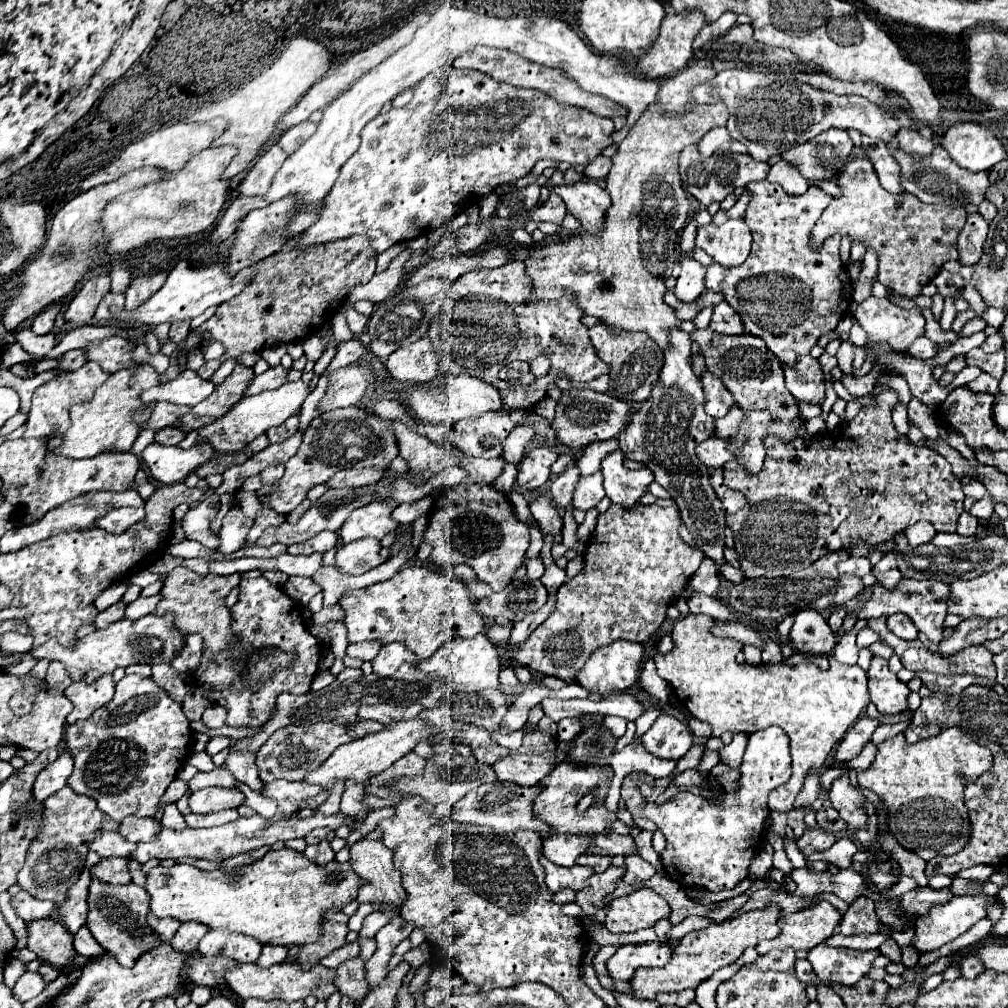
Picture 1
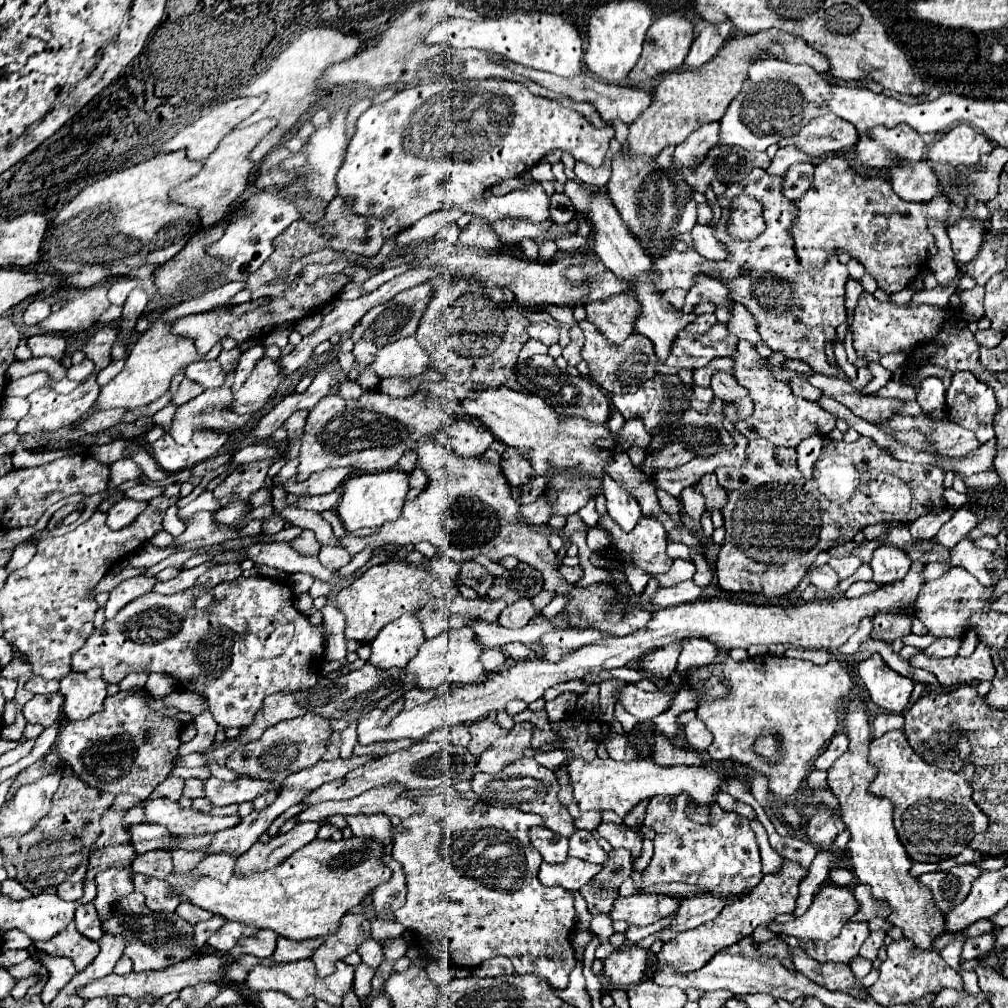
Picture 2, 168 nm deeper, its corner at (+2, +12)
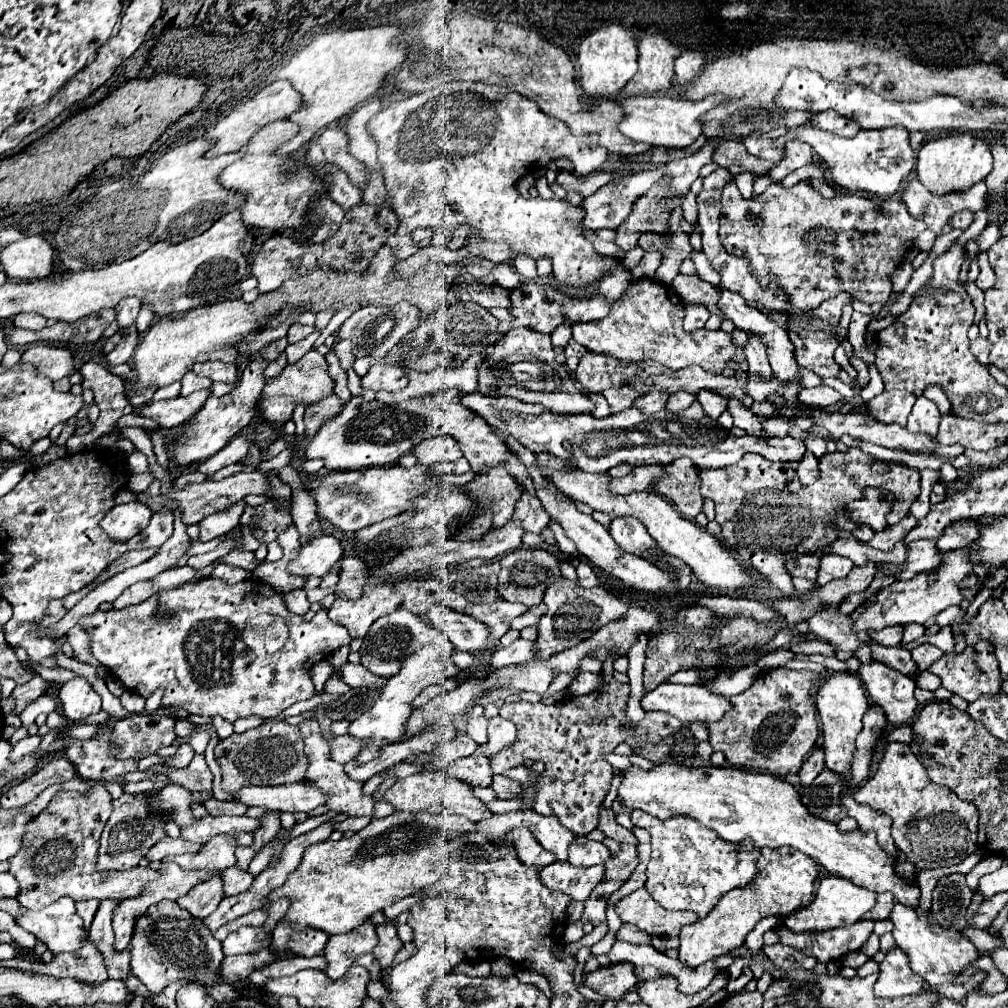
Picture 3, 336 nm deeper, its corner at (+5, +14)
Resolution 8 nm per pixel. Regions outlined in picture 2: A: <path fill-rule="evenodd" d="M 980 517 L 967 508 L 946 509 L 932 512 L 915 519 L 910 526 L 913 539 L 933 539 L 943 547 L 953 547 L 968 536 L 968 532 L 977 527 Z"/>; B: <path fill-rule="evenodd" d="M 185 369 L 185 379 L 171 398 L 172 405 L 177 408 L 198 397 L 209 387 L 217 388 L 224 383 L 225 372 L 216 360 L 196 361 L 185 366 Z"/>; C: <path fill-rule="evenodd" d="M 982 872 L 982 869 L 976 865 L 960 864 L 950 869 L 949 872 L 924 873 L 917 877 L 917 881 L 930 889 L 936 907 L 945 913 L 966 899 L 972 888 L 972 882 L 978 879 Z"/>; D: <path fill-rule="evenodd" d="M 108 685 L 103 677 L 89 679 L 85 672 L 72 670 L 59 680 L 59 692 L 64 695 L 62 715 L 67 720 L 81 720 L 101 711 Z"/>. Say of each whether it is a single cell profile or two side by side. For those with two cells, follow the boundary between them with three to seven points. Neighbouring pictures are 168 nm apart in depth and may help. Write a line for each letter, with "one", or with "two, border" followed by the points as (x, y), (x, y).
A: two, border (954, 509), (949, 519), (934, 535), (935, 537)
B: two, border (185, 378), (193, 380), (205, 389)
C: one
D: one

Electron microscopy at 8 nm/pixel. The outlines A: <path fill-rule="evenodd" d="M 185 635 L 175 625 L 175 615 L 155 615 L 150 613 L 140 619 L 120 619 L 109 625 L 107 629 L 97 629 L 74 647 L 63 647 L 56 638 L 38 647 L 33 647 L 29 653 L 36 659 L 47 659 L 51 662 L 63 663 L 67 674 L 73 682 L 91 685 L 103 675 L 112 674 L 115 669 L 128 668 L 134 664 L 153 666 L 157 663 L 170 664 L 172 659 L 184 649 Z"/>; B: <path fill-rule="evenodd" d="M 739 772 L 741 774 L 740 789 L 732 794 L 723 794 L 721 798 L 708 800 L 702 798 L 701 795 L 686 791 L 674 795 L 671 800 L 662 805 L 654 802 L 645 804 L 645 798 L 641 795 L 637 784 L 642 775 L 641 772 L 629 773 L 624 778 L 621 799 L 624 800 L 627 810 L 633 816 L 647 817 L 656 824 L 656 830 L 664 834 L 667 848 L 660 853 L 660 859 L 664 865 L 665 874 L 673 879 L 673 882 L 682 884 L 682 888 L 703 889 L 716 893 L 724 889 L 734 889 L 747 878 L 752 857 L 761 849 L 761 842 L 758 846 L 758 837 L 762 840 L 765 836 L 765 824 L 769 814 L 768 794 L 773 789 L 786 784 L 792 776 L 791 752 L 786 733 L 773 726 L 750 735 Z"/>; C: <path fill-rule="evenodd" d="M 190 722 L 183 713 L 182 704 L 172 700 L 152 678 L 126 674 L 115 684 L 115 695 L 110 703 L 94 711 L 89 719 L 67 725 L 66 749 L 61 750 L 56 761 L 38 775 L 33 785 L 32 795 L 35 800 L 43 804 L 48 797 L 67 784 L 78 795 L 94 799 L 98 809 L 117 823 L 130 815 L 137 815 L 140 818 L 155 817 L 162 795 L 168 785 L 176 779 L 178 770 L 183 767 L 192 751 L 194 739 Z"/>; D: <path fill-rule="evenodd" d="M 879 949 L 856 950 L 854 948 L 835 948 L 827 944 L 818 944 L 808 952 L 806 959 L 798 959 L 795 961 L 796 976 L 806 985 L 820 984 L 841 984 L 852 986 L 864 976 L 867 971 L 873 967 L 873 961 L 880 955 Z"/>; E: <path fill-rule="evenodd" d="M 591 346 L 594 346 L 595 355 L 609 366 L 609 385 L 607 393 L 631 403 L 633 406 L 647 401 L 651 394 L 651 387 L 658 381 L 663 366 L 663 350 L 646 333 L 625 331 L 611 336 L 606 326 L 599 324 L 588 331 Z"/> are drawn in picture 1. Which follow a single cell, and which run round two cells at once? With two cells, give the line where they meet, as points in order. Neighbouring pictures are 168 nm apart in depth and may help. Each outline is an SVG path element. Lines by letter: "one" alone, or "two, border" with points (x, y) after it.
A: one
B: one
C: two, border (66, 749), (73, 758), (73, 767), (67, 778), (67, 783)
D: two, border (805, 959), (810, 963), (812, 971), (821, 983)
E: one

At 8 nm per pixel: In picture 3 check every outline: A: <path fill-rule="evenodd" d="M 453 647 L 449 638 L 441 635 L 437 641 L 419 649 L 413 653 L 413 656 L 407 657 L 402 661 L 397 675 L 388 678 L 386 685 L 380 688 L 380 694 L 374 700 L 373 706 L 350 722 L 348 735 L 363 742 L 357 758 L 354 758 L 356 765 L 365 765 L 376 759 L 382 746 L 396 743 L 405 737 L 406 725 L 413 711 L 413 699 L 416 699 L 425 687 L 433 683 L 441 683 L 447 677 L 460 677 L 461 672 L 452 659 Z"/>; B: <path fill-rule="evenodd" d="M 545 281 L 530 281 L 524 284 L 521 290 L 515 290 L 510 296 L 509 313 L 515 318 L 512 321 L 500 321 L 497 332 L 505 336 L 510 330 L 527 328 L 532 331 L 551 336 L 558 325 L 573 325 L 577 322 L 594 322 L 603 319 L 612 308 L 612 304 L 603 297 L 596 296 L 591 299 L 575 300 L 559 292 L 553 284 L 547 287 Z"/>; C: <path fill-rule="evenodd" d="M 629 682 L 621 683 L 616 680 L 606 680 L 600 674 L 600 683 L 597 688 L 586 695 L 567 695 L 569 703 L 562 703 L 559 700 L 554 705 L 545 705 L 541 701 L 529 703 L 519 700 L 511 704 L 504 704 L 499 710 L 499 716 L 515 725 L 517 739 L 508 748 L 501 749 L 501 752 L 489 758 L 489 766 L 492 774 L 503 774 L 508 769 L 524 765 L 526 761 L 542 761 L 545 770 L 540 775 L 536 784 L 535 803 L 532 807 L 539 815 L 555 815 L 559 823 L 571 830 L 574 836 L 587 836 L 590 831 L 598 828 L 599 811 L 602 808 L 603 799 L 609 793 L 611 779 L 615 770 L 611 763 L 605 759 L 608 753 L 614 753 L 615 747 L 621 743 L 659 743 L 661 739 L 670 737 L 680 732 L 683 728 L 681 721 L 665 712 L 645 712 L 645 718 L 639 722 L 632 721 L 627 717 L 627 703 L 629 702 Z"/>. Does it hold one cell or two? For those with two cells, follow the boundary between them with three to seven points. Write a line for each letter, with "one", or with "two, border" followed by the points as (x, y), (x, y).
A: one
B: one
C: one

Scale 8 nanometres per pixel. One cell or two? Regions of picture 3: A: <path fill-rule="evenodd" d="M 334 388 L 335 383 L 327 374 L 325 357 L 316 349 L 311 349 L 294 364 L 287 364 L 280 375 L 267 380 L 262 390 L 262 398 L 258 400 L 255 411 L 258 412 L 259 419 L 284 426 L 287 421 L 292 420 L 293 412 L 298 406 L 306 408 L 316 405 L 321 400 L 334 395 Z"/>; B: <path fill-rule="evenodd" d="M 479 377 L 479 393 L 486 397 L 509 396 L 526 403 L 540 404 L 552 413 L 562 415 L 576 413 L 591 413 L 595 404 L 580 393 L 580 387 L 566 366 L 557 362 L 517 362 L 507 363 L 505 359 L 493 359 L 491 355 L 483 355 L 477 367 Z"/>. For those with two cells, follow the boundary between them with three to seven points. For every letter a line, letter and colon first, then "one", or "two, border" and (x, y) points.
A: one
B: one

